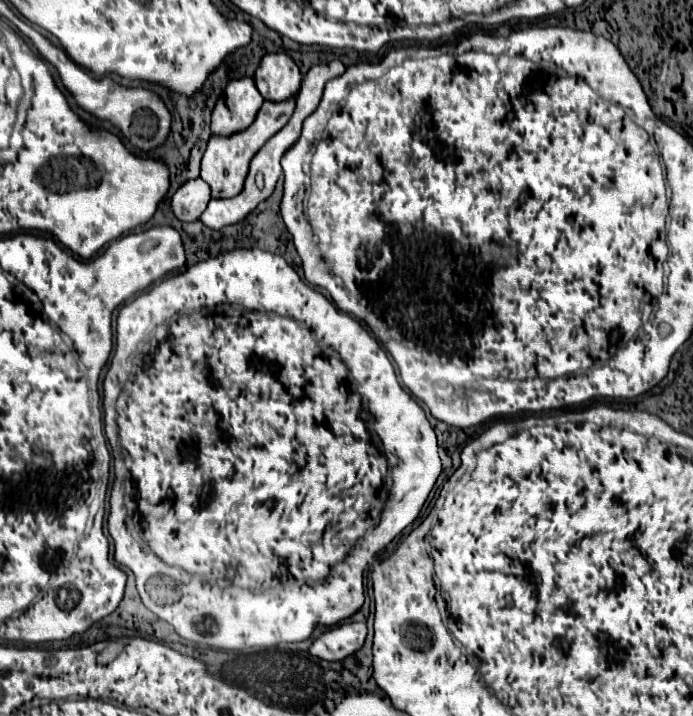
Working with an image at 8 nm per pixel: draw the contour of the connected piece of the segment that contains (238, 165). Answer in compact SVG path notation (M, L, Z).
M288 98L288 100L282 100L282 102L266 100L262 104L260 112L258 112L256 120L246 130L236 132L232 136L218 136L218 134L210 136L204 158L202 158L202 174L200 174L200 178L210 184L212 198L232 198L242 190L252 156L260 150L260 146L268 138L272 138L290 120L292 112L294 112L294 98Z

